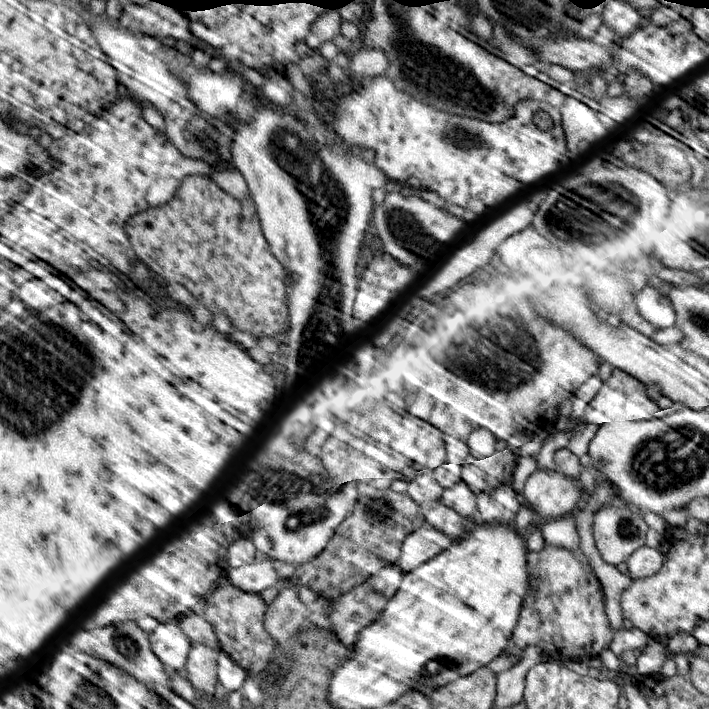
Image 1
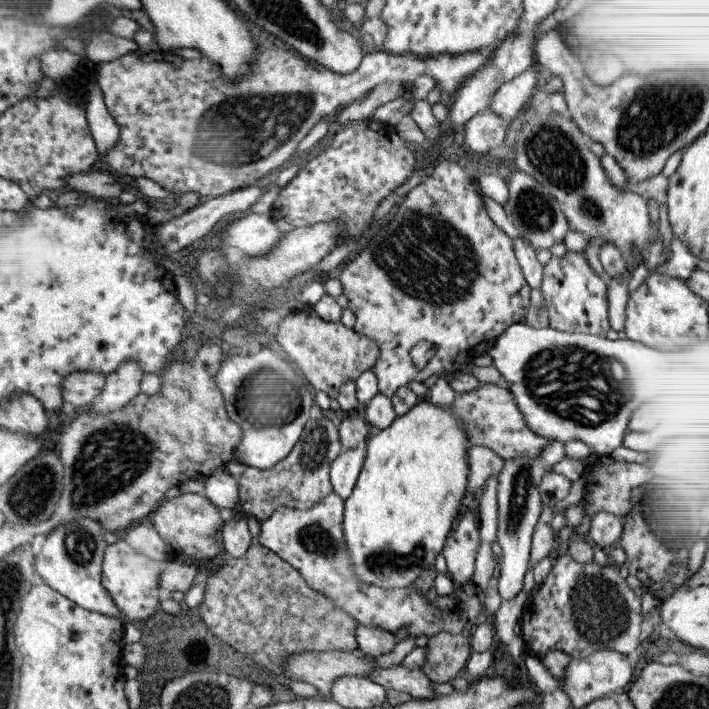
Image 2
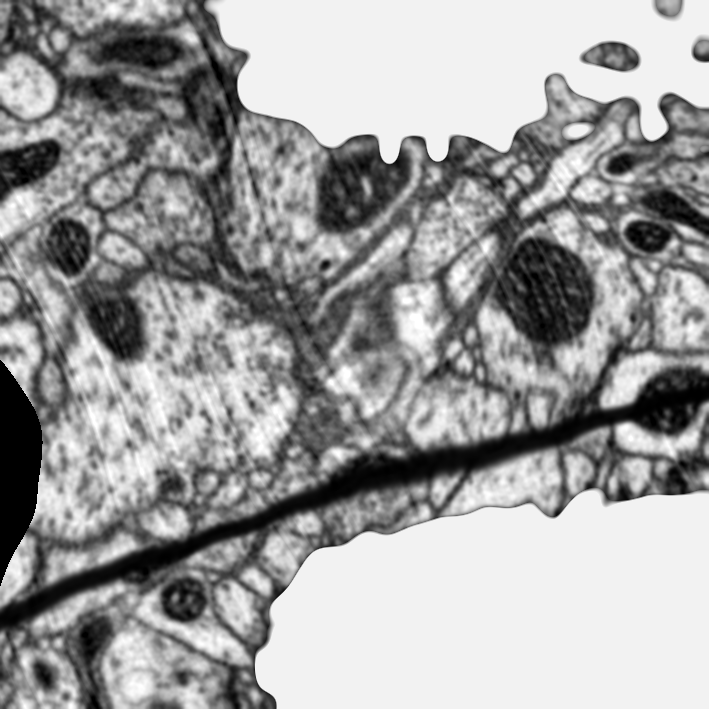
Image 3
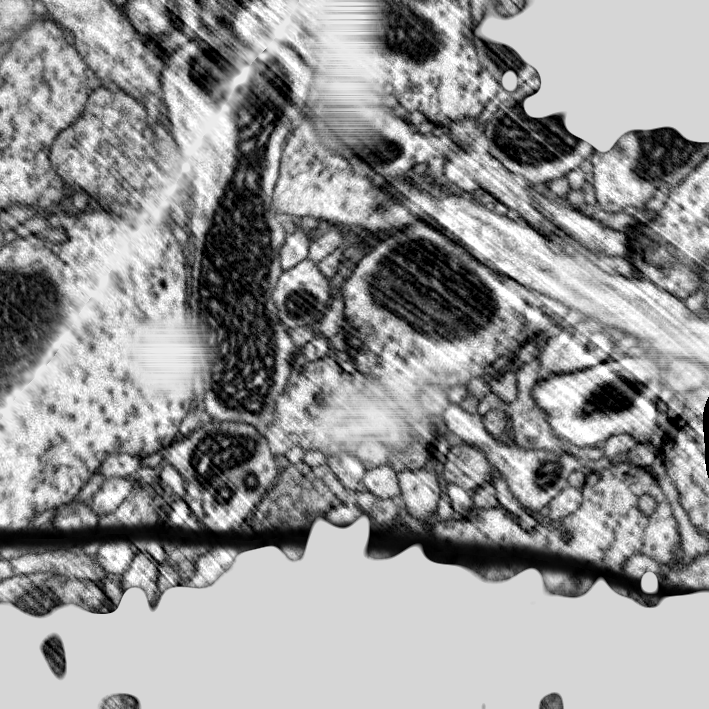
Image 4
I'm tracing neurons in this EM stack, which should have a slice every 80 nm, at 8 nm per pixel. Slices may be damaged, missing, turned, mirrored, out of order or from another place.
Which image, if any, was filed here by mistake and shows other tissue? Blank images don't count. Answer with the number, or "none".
none

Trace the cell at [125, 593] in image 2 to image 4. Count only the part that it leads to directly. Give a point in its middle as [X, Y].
[114, 556]

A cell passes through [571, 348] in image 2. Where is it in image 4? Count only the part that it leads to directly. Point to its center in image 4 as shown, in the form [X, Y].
[615, 397]

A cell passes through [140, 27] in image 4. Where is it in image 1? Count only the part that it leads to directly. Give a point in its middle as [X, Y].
[216, 95]

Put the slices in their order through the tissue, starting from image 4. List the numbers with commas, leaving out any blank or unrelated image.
4, 1, 3, 2

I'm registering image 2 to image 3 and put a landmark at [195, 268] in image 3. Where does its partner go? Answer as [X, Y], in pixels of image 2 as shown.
[77, 185]

